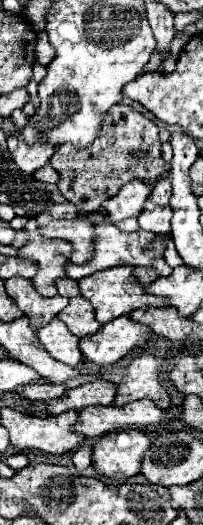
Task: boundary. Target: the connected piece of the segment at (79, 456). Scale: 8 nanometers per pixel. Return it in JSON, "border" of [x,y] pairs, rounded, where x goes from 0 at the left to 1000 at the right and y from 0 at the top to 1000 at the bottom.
{"border":[[[389,850],[360,865],[360,884],[379,891],[429,891],[448,884],[448,869],[458,869],[458,853],[448,850]]]}

